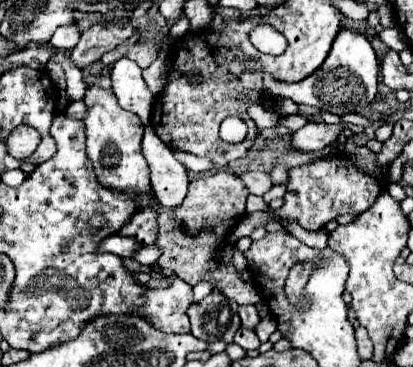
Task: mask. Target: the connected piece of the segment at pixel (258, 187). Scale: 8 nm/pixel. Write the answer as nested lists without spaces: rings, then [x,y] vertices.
[[[252,171],[252,173],[244,173],[240,175],[246,189],[252,193],[252,195],[264,195],[270,187],[272,187],[272,179],[270,175],[266,173],[260,173],[260,171]]]

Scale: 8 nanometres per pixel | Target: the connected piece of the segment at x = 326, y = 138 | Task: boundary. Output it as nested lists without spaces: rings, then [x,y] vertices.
[[[308,123],[306,127],[302,127],[292,135],[292,145],[304,153],[322,151],[326,145],[334,143],[342,131],[344,131],[344,123],[336,123],[336,125]]]

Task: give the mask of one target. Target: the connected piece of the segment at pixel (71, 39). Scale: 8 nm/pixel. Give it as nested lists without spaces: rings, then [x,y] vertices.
[[[77,23],[69,26],[62,26],[56,29],[50,39],[50,43],[58,48],[71,51],[78,43],[81,36]]]

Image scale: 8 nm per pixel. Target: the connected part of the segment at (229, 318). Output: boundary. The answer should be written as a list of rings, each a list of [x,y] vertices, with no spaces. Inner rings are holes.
[[[214,289],[200,303],[192,303],[186,311],[192,323],[192,335],[204,341],[226,341],[232,343],[240,329],[238,305],[230,301],[218,289]]]

